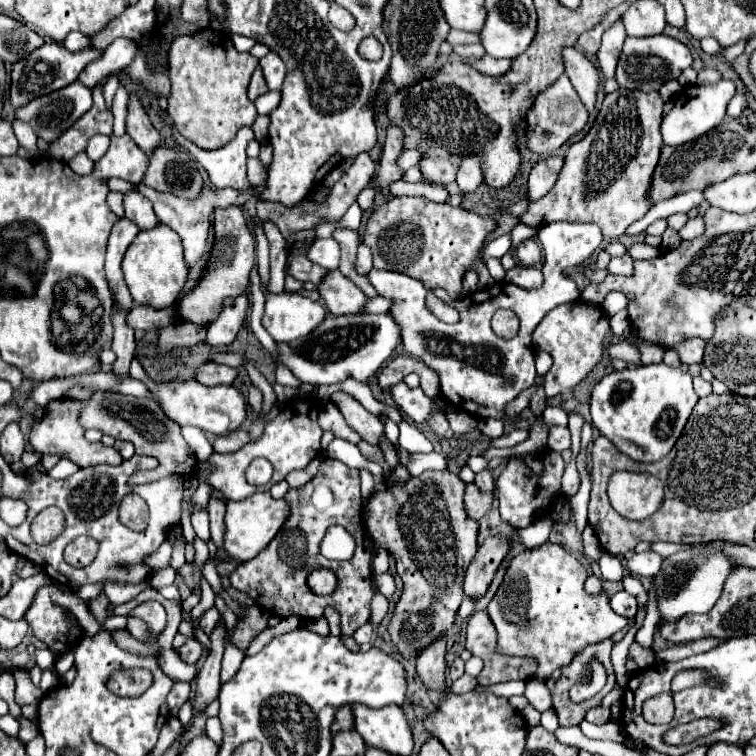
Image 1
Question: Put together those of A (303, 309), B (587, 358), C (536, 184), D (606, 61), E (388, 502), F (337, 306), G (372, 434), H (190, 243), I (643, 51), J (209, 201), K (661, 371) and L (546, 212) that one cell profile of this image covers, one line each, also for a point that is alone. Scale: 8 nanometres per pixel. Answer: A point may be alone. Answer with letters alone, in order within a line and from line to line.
A
B
C
D
E
F
G
H J
I
K
L

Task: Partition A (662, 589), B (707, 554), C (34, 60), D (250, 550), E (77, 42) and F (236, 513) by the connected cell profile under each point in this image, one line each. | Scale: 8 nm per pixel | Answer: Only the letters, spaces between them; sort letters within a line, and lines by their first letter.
A B
C
D F
E

